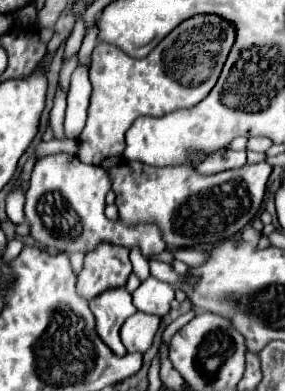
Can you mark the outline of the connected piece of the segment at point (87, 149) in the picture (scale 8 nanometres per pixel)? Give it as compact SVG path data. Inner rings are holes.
M193 16L179 24L141 60L119 52L117 46L97 44L89 70L93 94L87 126L79 136L77 158L85 164L101 164L107 156L121 156L125 150L125 132L139 116L165 116L177 108L193 108L207 98L221 74L233 40L235 30L223 18Z

